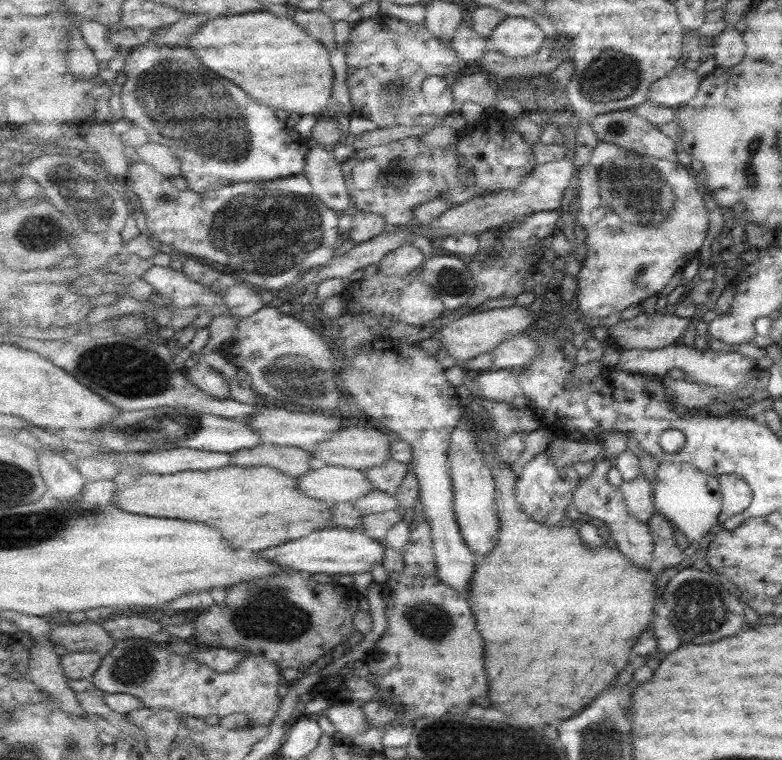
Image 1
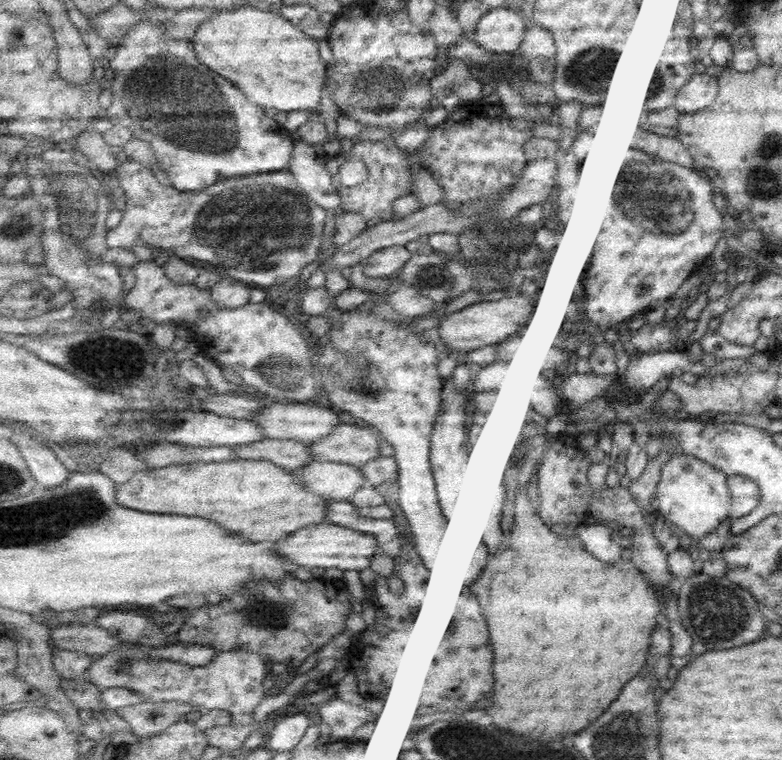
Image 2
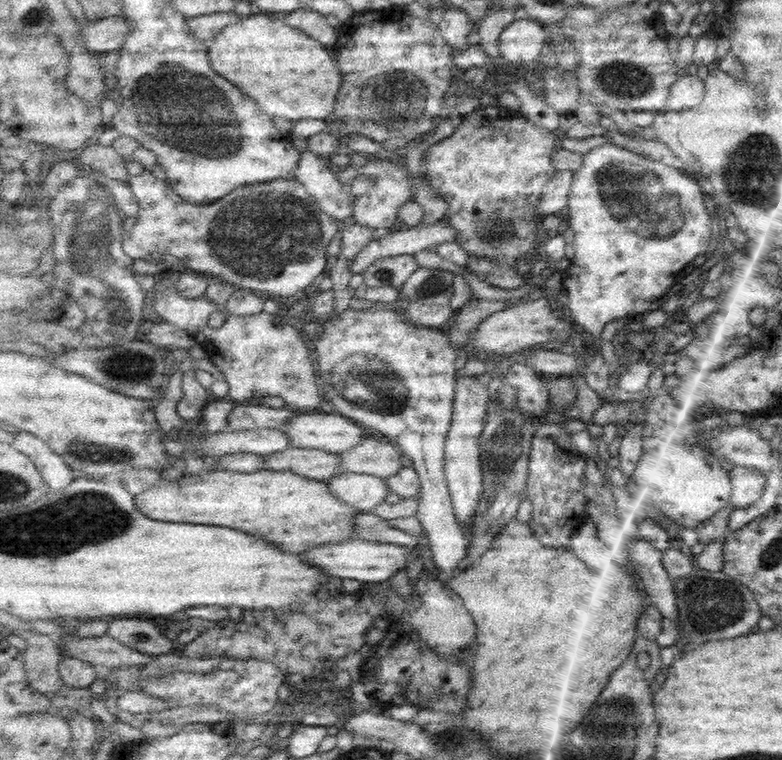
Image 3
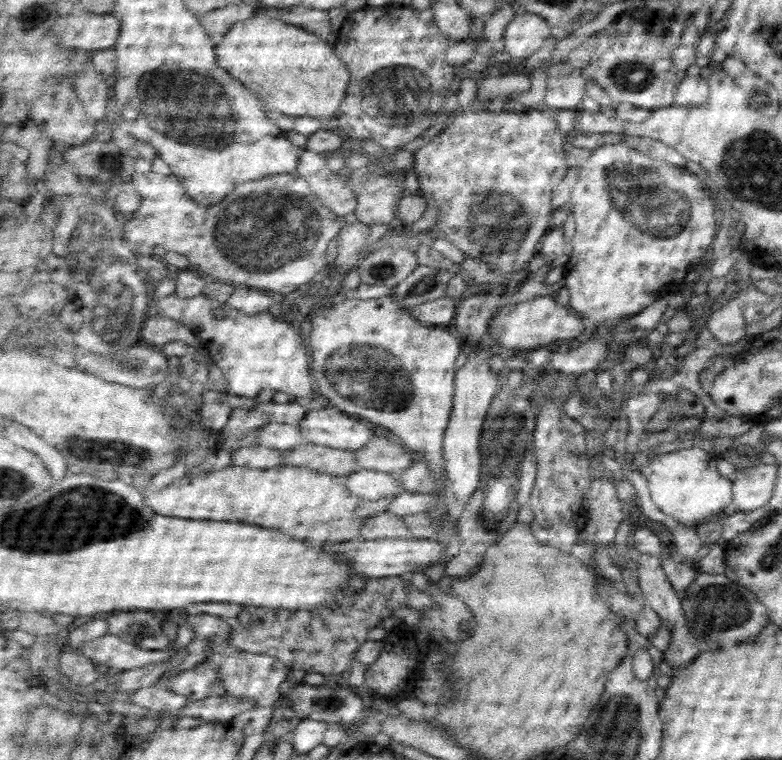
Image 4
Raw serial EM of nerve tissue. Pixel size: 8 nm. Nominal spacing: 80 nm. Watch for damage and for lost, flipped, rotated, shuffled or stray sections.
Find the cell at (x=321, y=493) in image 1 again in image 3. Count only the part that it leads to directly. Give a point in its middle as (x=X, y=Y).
(x=364, y=492)

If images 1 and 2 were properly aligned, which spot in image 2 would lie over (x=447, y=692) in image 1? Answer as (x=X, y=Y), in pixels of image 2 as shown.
(x=458, y=696)

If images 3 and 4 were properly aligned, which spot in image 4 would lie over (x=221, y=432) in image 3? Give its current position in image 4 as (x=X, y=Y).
(x=223, y=428)

